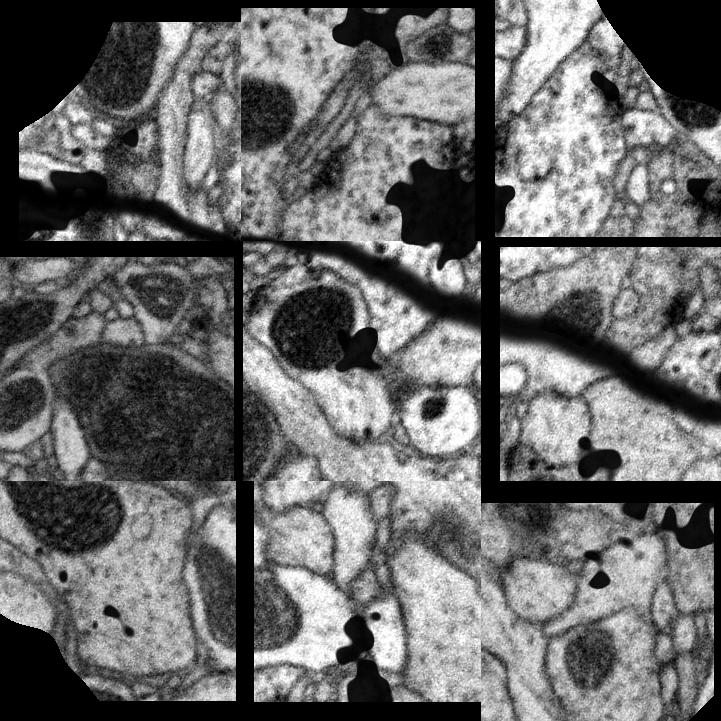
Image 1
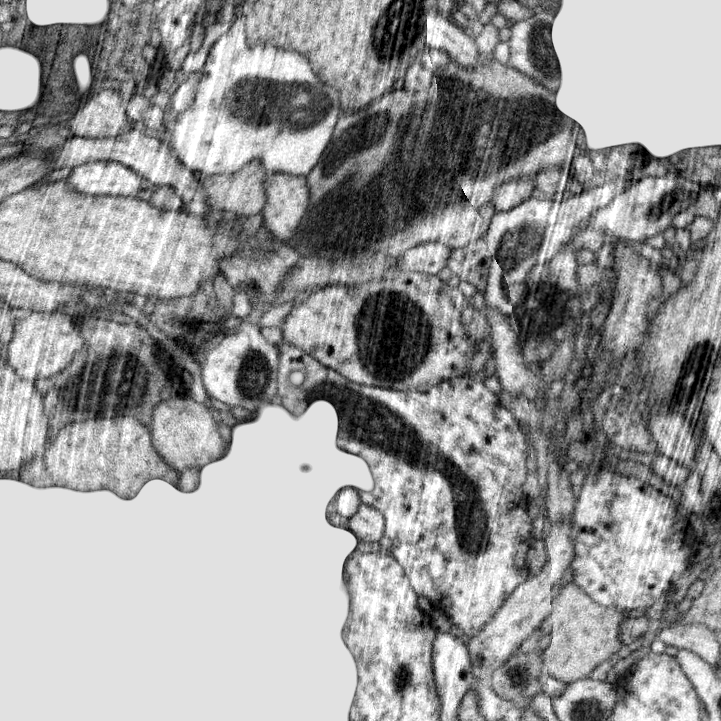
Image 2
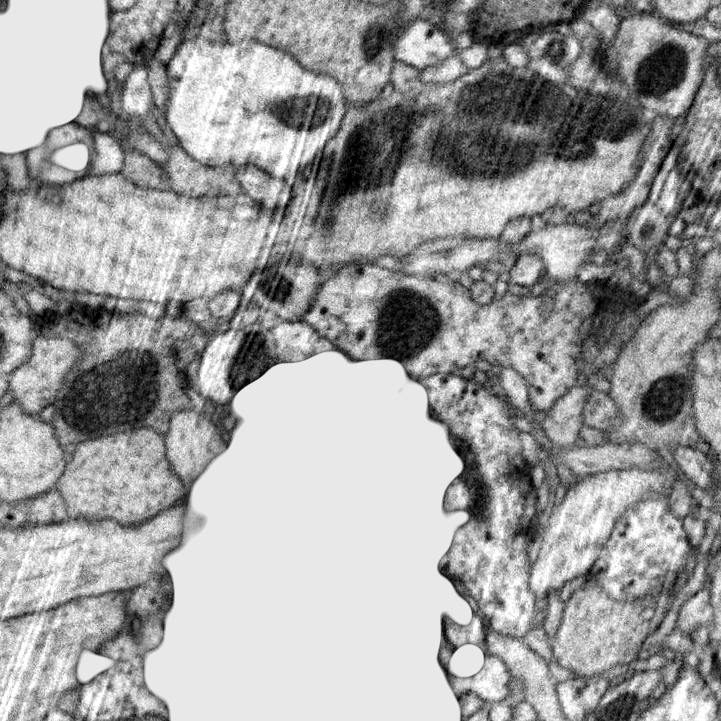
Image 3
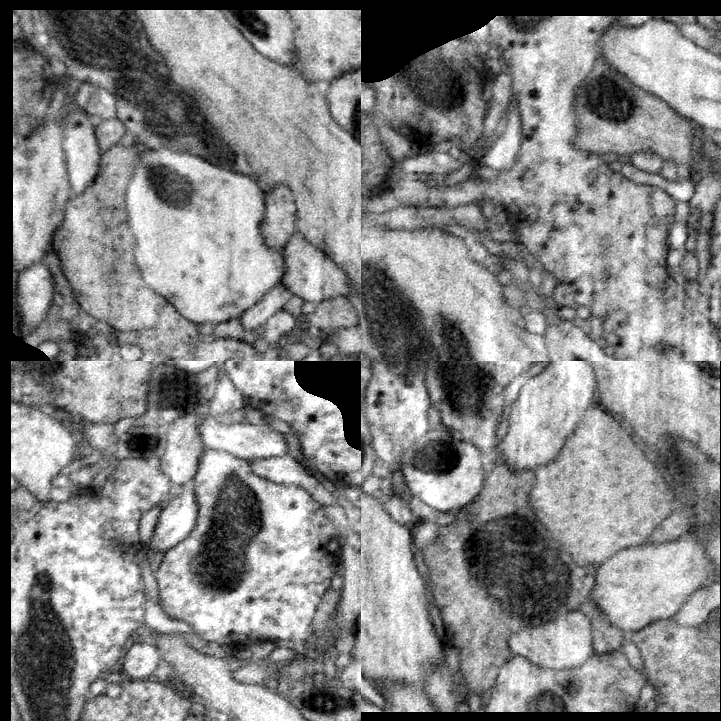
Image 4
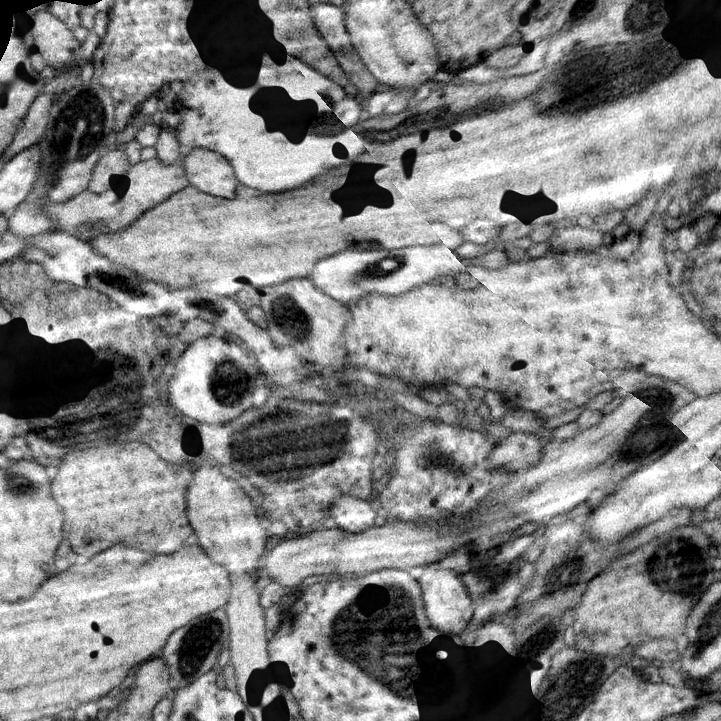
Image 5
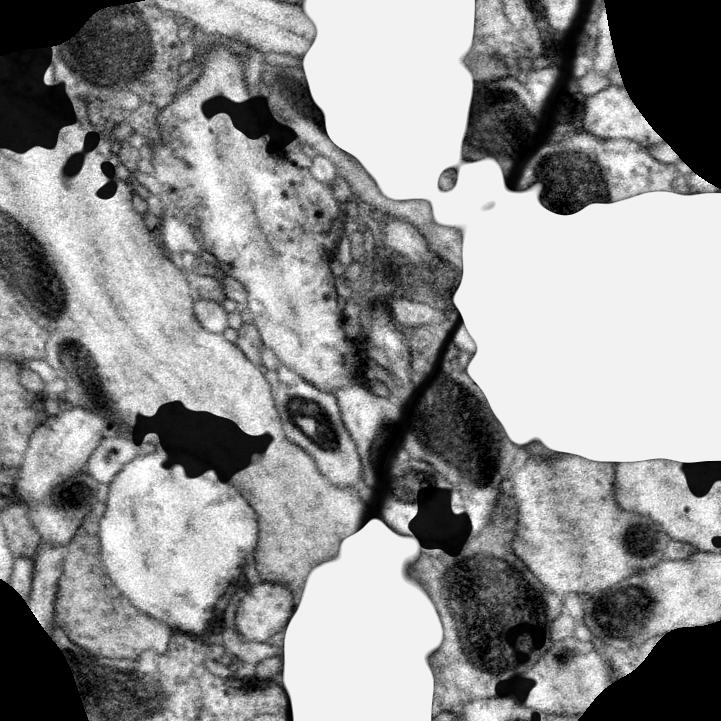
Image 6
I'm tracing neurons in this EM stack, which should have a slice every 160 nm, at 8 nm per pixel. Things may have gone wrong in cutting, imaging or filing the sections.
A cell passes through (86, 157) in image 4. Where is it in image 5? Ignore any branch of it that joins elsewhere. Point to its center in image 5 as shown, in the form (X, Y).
(329, 20)

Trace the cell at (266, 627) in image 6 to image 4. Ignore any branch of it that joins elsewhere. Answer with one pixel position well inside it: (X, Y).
(278, 226)

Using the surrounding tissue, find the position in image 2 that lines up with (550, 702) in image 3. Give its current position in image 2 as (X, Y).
(529, 718)

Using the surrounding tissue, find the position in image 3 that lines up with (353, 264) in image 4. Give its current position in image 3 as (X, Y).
(160, 215)

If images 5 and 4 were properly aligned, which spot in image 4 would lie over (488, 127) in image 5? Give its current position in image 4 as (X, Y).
(100, 18)

